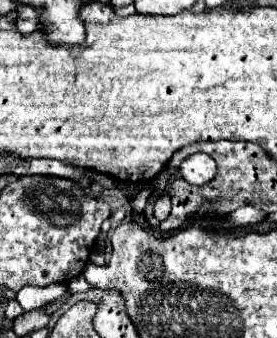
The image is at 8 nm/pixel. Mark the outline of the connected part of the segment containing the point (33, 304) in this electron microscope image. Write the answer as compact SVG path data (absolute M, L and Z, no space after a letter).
M51 284L45 288L37 288L37 286L25 286L17 292L17 302L21 304L21 308L27 310L37 310L45 304L51 304L53 300L57 300L63 292L67 290L65 284Z

